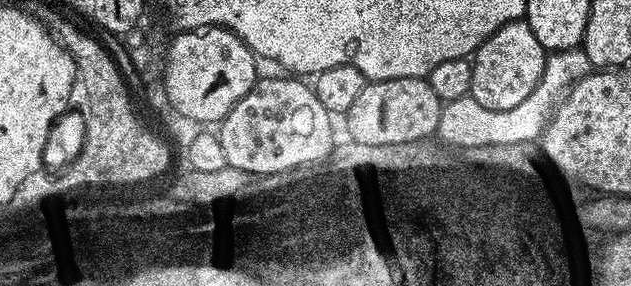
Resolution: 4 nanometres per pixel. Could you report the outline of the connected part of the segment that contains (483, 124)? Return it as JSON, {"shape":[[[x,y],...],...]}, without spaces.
{"shape":[[[580,47],[551,52],[538,85],[534,85],[534,93],[530,93],[522,105],[514,105],[514,109],[505,111],[491,111],[486,109],[486,105],[478,105],[478,101],[471,97],[450,101],[440,108],[436,135],[441,143],[450,146],[528,145],[531,139],[533,142],[543,135],[545,125],[568,88],[592,70],[591,61]]]}

